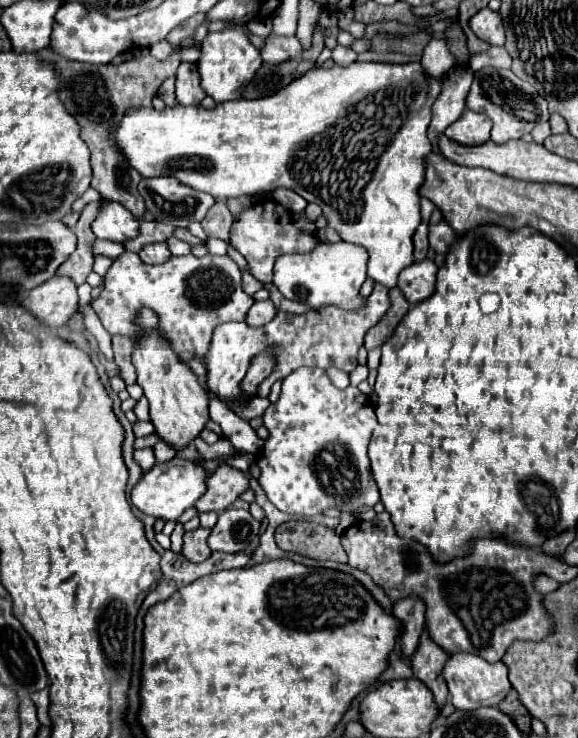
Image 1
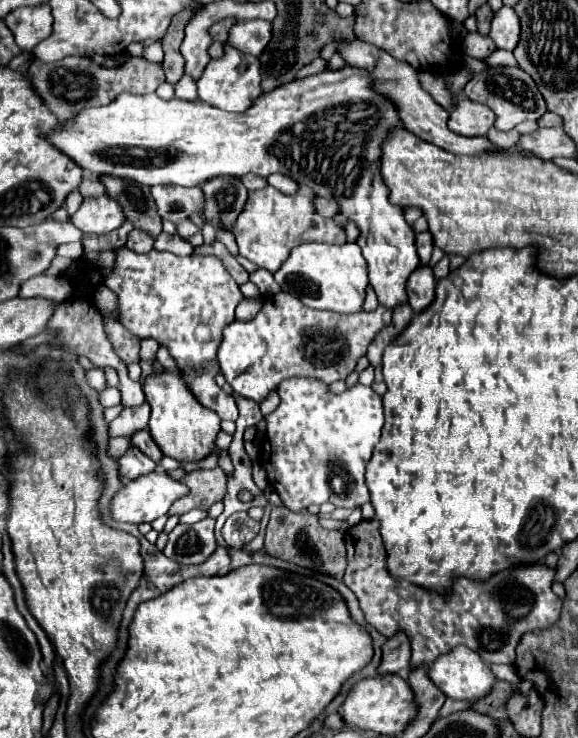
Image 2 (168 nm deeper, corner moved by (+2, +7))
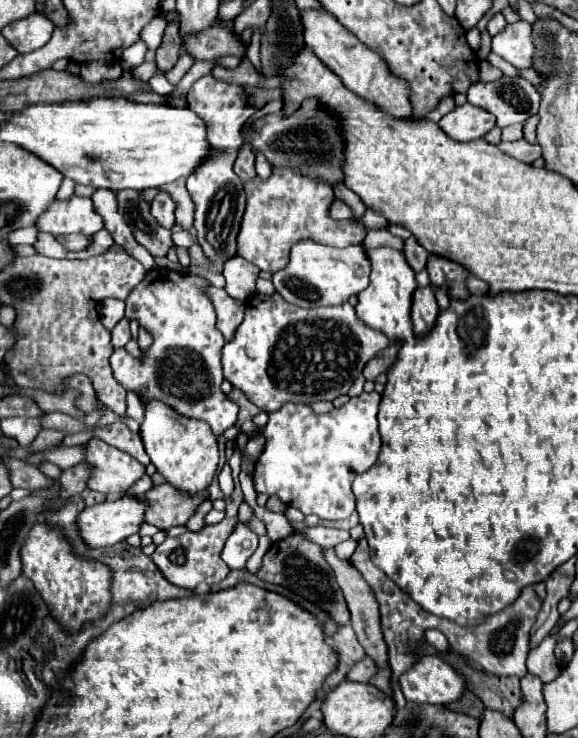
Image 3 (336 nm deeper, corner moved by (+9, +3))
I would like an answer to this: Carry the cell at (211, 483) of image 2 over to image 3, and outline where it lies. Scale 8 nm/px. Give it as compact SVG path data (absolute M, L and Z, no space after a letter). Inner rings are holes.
M164 483L138 495L138 499L148 505L144 513L146 523L158 529L170 529L174 525L184 525L192 517L192 511L196 511L200 501L206 499L206 495L184 499L184 495L174 491L174 487L168 487L168 483Z

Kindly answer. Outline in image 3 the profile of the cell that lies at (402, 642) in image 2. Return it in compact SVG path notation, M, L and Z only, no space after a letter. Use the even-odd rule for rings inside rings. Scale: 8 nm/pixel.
M364 657L360 663L356 663L356 665L348 671L346 679L348 679L348 681L356 681L356 683L368 683L368 679L372 677L372 671L376 671L376 667L372 667L370 659Z

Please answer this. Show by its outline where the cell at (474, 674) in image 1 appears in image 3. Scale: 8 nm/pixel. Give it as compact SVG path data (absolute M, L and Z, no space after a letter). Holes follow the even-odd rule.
M422 657L408 671L398 677L398 685L412 703L448 705L464 693L460 675L440 657Z

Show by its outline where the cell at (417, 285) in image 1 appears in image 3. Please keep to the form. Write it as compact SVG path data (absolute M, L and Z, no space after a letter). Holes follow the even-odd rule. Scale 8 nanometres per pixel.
M432 287L416 289L414 303L412 303L412 323L414 323L416 337L422 337L432 331L438 313L440 313L440 309L438 309Z

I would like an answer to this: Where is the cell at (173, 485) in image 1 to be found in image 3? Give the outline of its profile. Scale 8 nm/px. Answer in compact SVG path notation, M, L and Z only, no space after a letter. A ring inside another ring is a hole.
M120 497L86 507L78 519L78 535L90 549L112 547L138 533L144 521L144 505L136 497Z

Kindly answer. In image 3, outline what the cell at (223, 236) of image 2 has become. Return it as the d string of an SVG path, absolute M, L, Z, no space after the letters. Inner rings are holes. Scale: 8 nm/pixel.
M236 255L236 259L230 259L224 267L226 293L236 301L246 303L256 291L258 273L260 273L260 269L256 265L252 265L250 261Z

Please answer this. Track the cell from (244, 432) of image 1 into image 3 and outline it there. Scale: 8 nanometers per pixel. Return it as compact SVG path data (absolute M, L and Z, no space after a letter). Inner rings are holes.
M162 267L148 271L144 281L126 299L126 315L130 319L138 319L138 323L144 325L152 333L154 343L142 359L132 357L124 348L115 349L110 357L110 366L114 371L114 379L126 391L134 391L142 403L162 401L182 417L206 421L212 433L218 437L236 423L238 405L230 401L220 389L222 379L224 379L222 363L220 363L224 337L216 329L214 307L208 301L208 297L202 293L204 285L208 285L204 283L204 279L192 279L192 275L188 273L176 273L176 271L162 269Z

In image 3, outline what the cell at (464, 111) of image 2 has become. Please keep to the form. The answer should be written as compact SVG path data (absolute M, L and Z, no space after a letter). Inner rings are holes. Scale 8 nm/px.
M466 103L444 115L438 125L456 141L474 141L484 137L496 125L496 117L486 109Z

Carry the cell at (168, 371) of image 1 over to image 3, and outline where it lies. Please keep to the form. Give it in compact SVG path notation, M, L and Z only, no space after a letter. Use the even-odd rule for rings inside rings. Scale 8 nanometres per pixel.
M148 403L140 427L140 437L150 461L154 463L156 471L166 479L166 483L186 495L200 495L210 487L218 469L220 455L216 437L212 435L208 423L184 419L164 403Z

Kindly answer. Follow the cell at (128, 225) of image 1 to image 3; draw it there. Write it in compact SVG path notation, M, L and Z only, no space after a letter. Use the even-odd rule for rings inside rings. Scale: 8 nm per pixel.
M72 195L70 199L58 201L54 199L50 207L36 219L36 229L42 233L50 235L72 235L72 233L82 233L82 235L94 235L100 231L102 219L96 215L92 201Z

